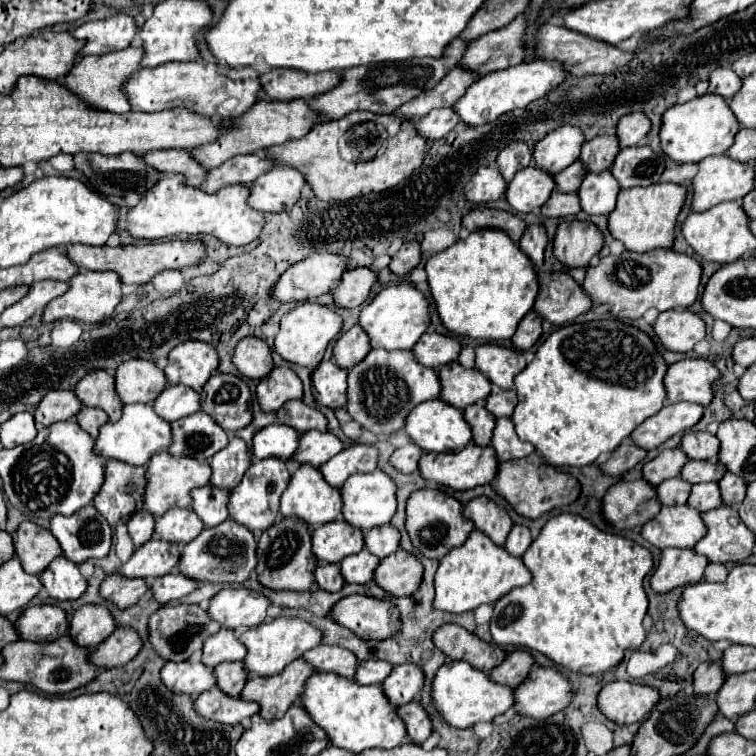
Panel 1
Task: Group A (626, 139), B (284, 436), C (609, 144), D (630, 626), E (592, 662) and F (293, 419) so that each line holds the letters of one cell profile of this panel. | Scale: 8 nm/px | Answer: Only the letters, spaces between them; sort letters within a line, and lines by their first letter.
A
B
C
D E
F

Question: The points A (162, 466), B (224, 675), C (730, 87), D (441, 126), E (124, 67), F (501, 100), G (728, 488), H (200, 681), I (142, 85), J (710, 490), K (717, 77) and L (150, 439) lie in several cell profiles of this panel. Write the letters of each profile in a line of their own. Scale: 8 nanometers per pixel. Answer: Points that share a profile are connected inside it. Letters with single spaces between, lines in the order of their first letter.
A
B
C K
D
E
F
G
H
I
J
L

